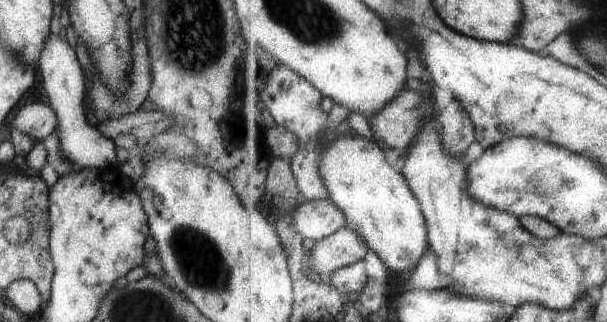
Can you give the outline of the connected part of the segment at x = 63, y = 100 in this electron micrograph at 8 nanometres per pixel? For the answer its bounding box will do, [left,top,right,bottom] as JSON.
[39,34,117,169]

